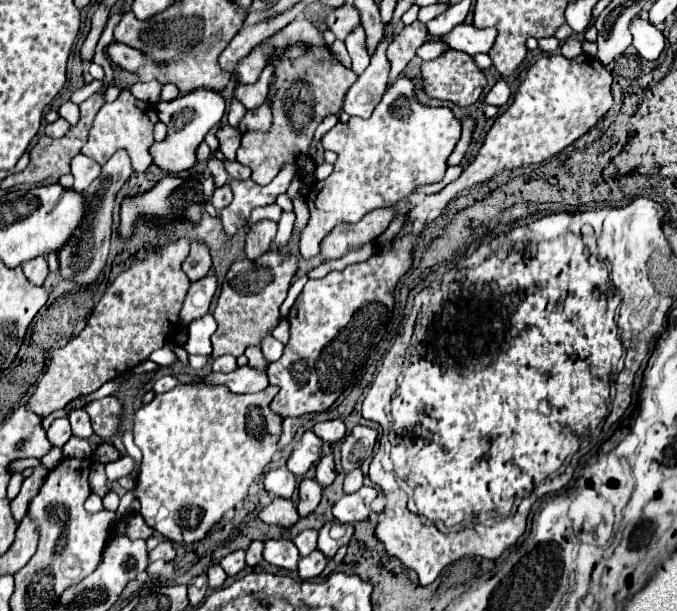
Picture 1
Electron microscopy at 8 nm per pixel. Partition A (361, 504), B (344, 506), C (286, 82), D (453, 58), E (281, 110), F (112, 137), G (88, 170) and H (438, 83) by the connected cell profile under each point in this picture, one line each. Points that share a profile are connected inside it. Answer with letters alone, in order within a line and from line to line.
A B
C E
D H
F
G

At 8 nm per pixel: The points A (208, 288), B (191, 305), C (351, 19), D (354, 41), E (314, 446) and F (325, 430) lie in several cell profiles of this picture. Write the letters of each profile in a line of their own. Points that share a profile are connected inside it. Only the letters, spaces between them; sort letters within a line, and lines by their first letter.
A B
C
D
E
F

